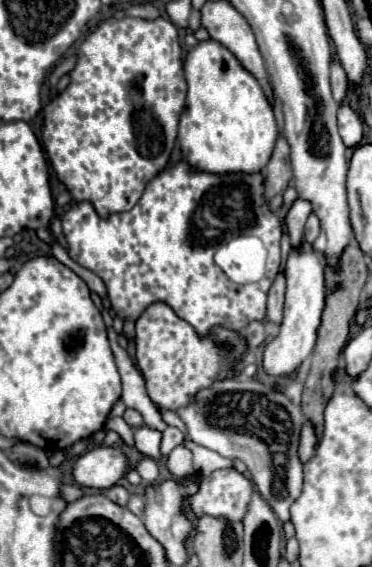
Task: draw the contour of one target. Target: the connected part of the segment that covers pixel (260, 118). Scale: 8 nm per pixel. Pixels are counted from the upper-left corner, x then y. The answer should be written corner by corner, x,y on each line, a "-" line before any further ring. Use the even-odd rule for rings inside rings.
201,41
185,59
187,101
179,119
179,147
193,171
213,175
263,171
277,141
277,123
257,79
241,67
235,55
221,43

